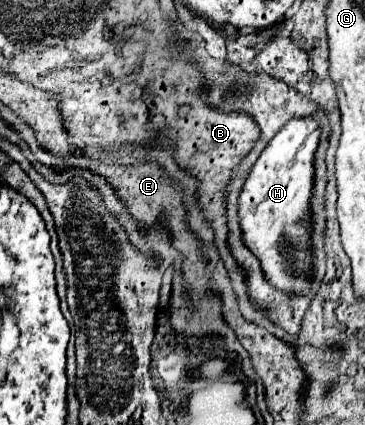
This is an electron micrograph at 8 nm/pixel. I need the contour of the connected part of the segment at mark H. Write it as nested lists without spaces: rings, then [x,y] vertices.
[[[292,119],[282,131],[276,133],[276,137],[262,151],[238,199],[238,213],[240,213],[240,227],[244,233],[244,241],[254,251],[254,255],[258,255],[266,279],[282,291],[308,293],[308,283],[306,283],[310,275],[308,219],[310,219],[310,195],[312,195],[312,173],[314,173],[312,161],[314,161],[314,151],[318,147],[318,137],[320,137],[318,125],[312,119]]]

